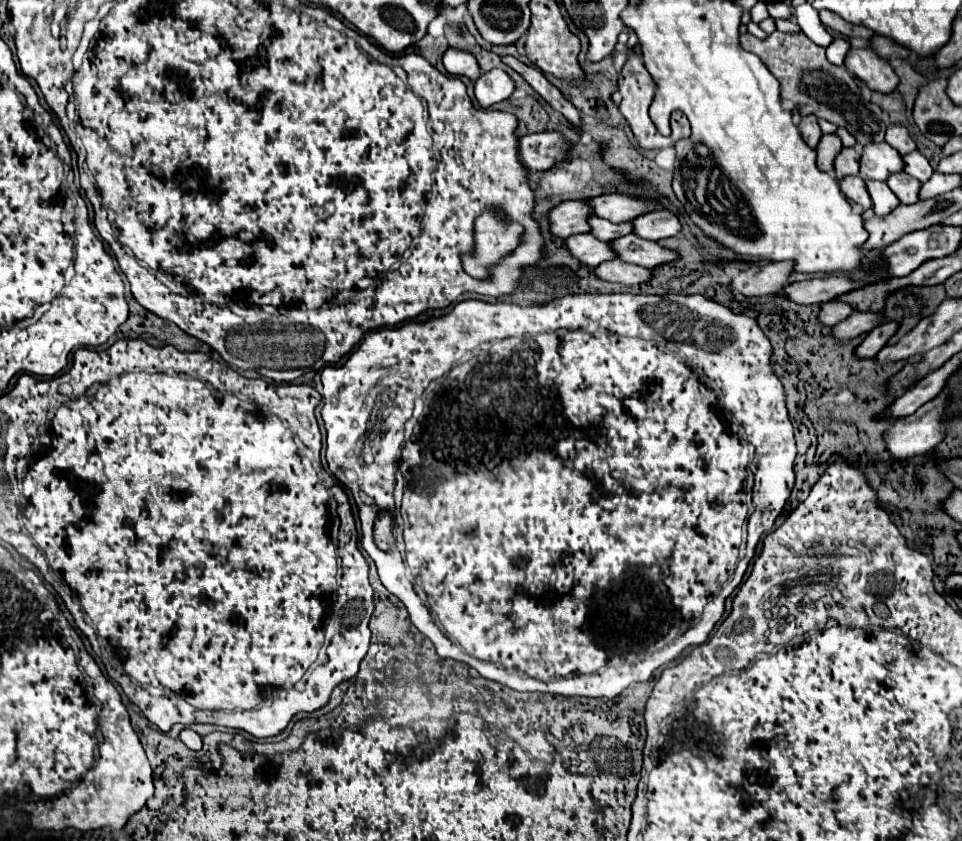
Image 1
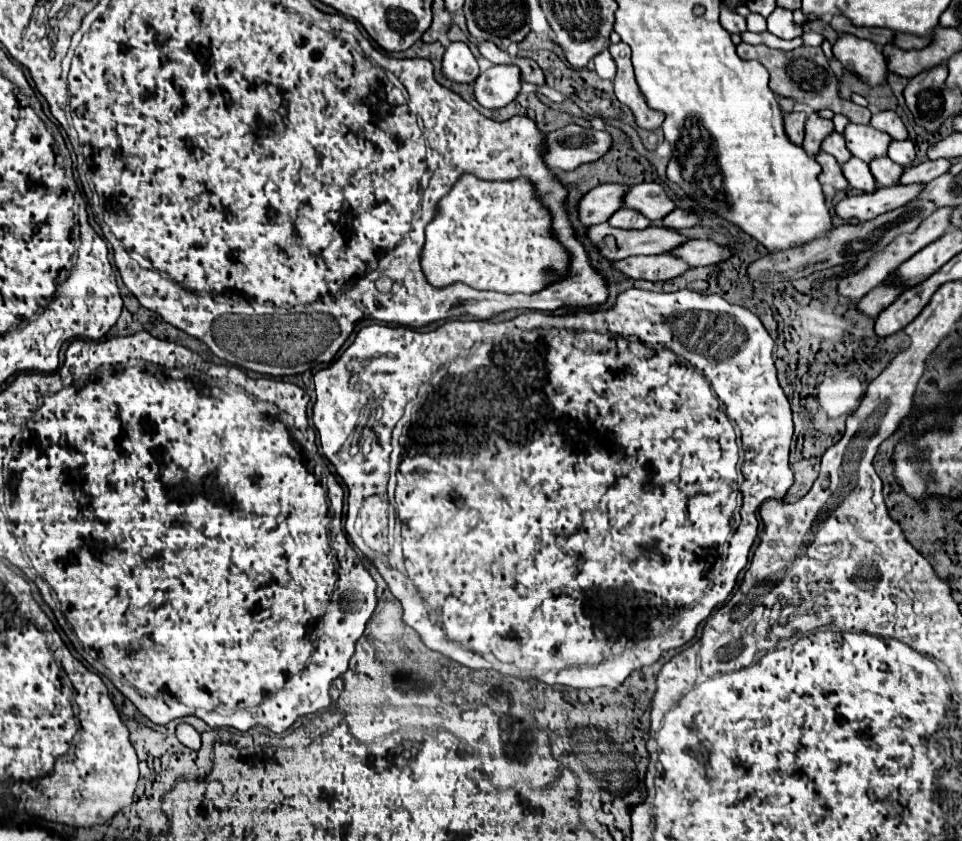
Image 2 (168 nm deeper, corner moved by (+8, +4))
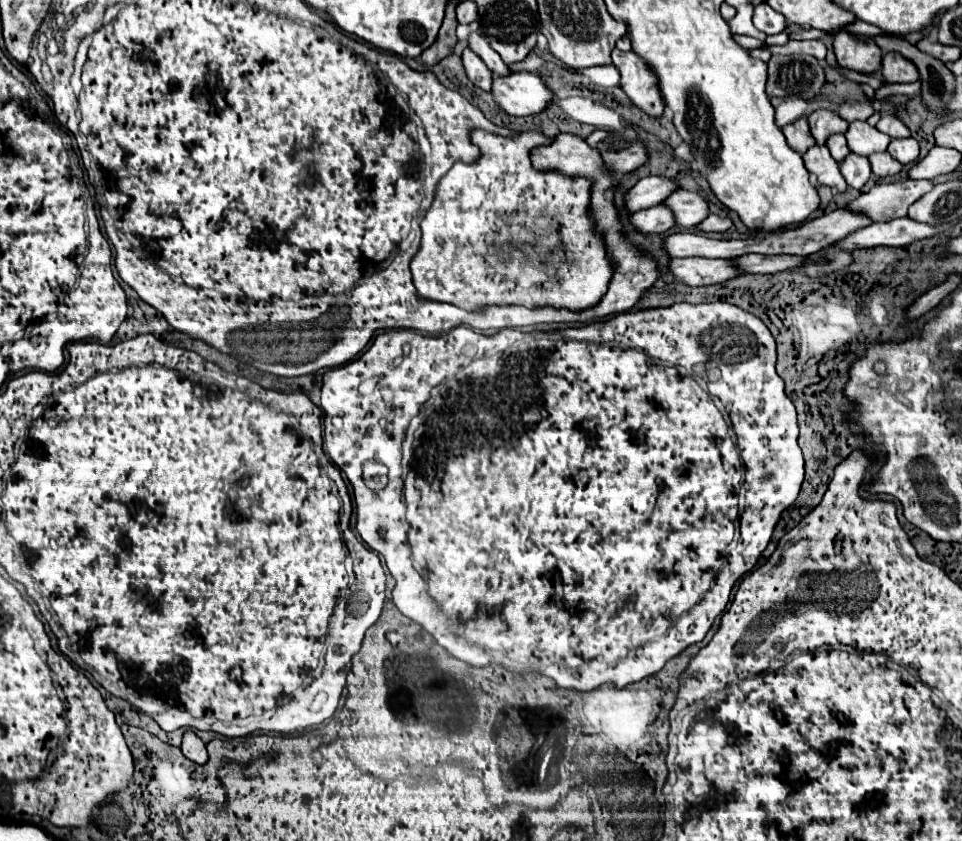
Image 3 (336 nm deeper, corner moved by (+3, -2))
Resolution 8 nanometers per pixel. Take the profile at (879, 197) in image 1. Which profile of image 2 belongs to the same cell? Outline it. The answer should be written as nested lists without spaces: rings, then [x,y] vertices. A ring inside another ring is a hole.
[[[855,156],[845,162],[841,166],[843,176],[847,178],[847,182],[857,188],[857,190],[865,190],[865,192],[873,192],[875,190],[875,178],[869,172],[869,166],[863,160],[857,160]]]

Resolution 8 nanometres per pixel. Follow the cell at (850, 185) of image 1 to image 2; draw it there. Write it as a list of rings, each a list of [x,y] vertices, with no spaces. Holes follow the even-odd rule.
[[[819,152],[817,156],[815,156],[815,160],[821,164],[821,174],[819,174],[819,182],[821,184],[831,184],[833,188],[837,188],[837,190],[845,190],[847,188],[847,180],[845,180],[845,176],[841,174],[841,166],[837,164],[837,160],[831,156],[831,154],[827,154],[827,152]]]

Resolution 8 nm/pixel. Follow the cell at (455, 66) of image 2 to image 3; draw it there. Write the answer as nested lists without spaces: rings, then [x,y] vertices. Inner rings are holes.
[[[466,48],[462,52],[462,62],[464,62],[464,70],[466,70],[466,76],[470,78],[470,82],[482,90],[490,90],[492,72],[470,48]]]

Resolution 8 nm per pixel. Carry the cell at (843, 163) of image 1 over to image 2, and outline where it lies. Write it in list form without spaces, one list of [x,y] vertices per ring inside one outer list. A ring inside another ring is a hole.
[[[831,132],[831,134],[823,140],[821,150],[825,150],[825,152],[831,154],[831,156],[835,156],[839,164],[845,164],[845,162],[851,158],[851,152],[847,150],[845,140],[843,140],[843,136],[841,136],[839,132]]]

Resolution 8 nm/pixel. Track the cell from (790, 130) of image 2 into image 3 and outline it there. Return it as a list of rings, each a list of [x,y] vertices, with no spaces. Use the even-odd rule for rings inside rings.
[[[802,118],[802,120],[796,120],[796,122],[788,124],[788,126],[784,126],[782,132],[784,132],[784,136],[786,136],[788,146],[790,146],[792,150],[800,152],[800,154],[806,154],[806,150],[816,144],[814,138],[812,138],[812,134],[810,134],[808,122],[806,122],[804,118]]]

